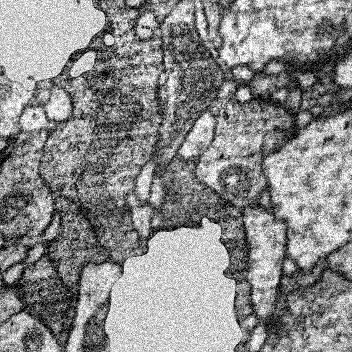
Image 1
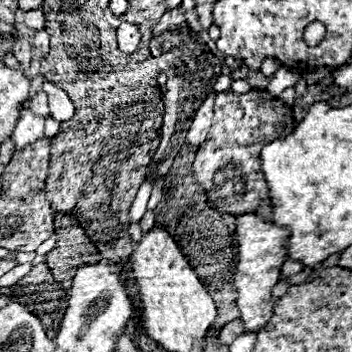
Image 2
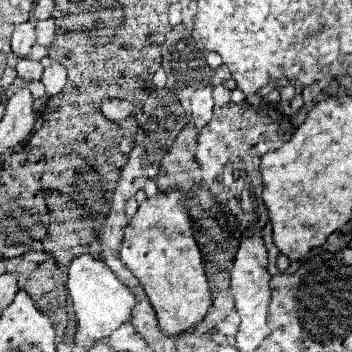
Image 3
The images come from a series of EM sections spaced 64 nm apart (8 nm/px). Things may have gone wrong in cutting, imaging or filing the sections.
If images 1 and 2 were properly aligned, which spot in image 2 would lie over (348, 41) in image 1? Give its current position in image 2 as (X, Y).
(342, 45)

